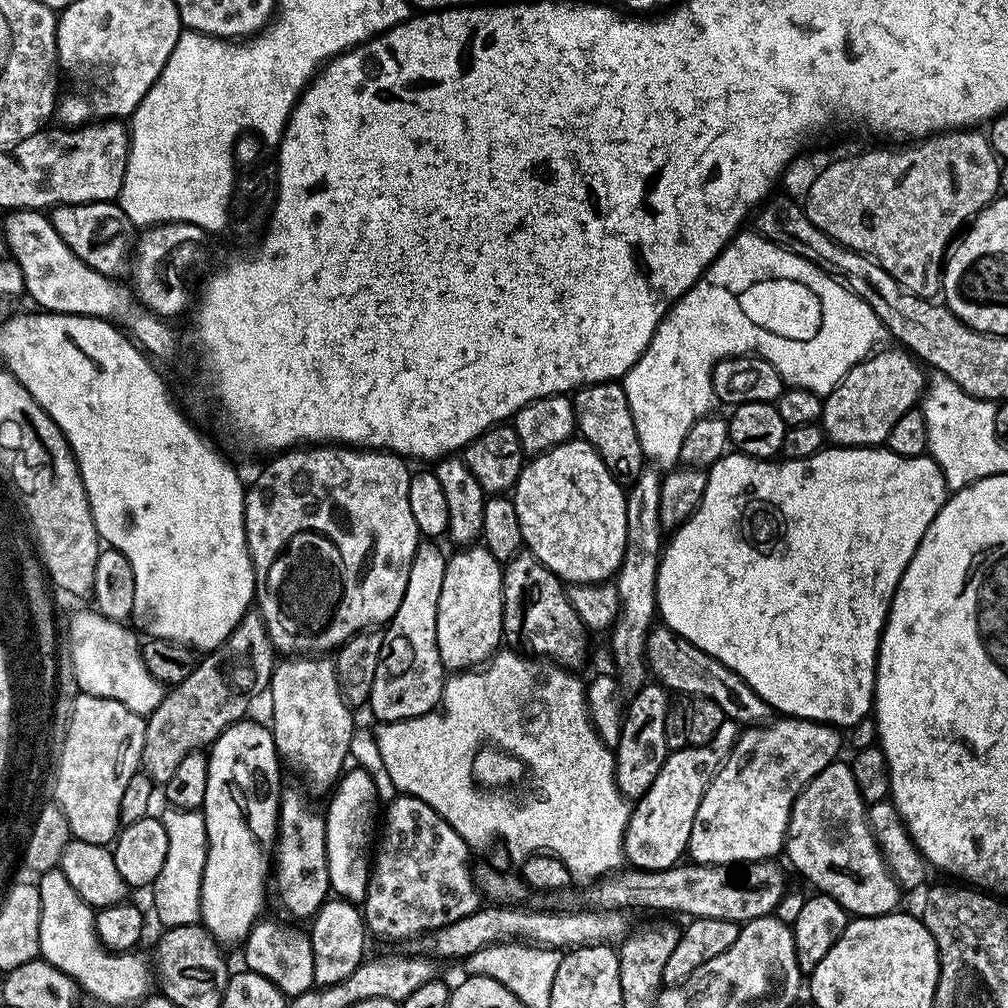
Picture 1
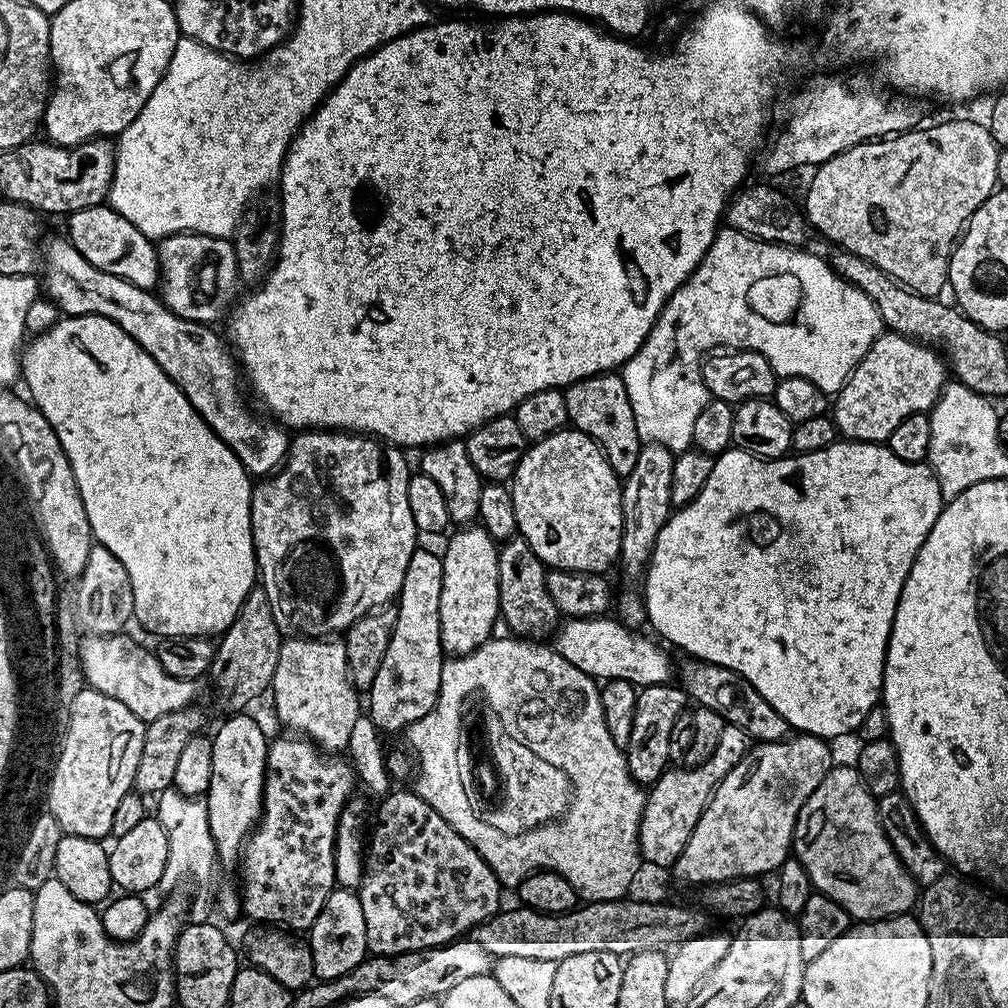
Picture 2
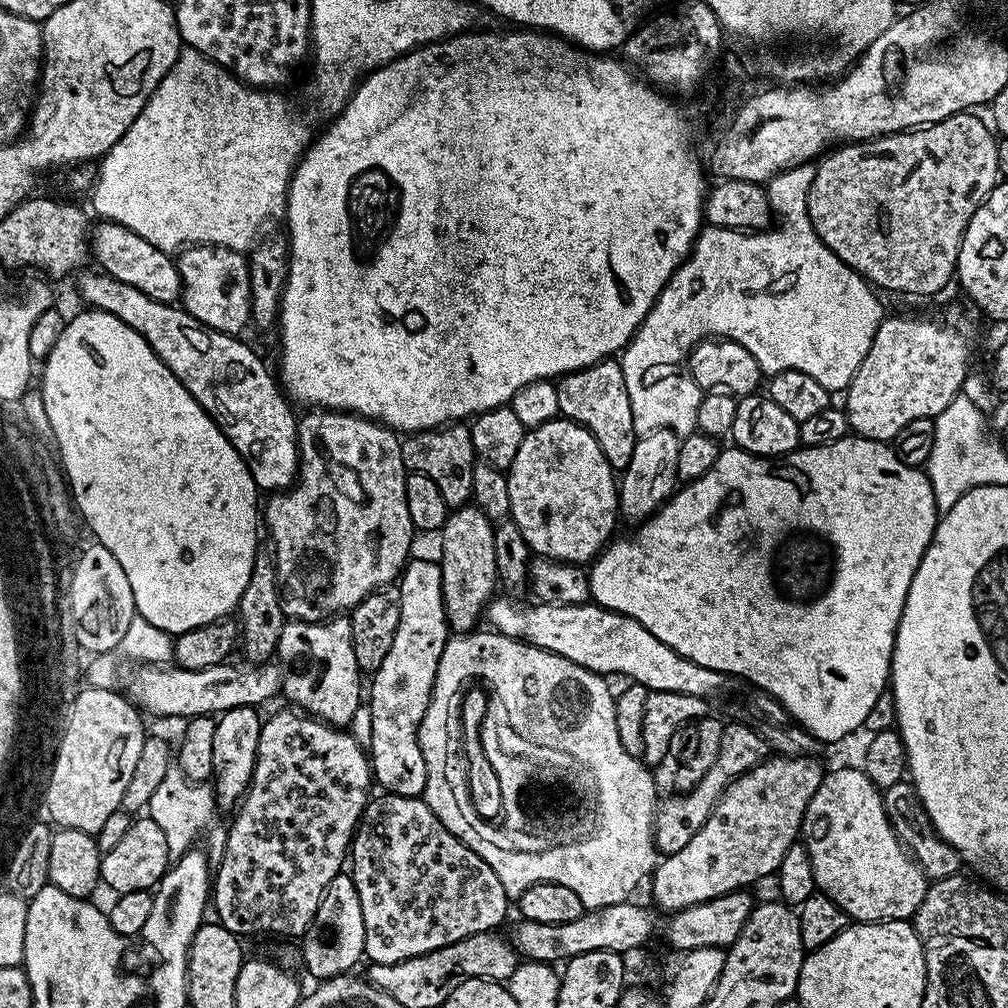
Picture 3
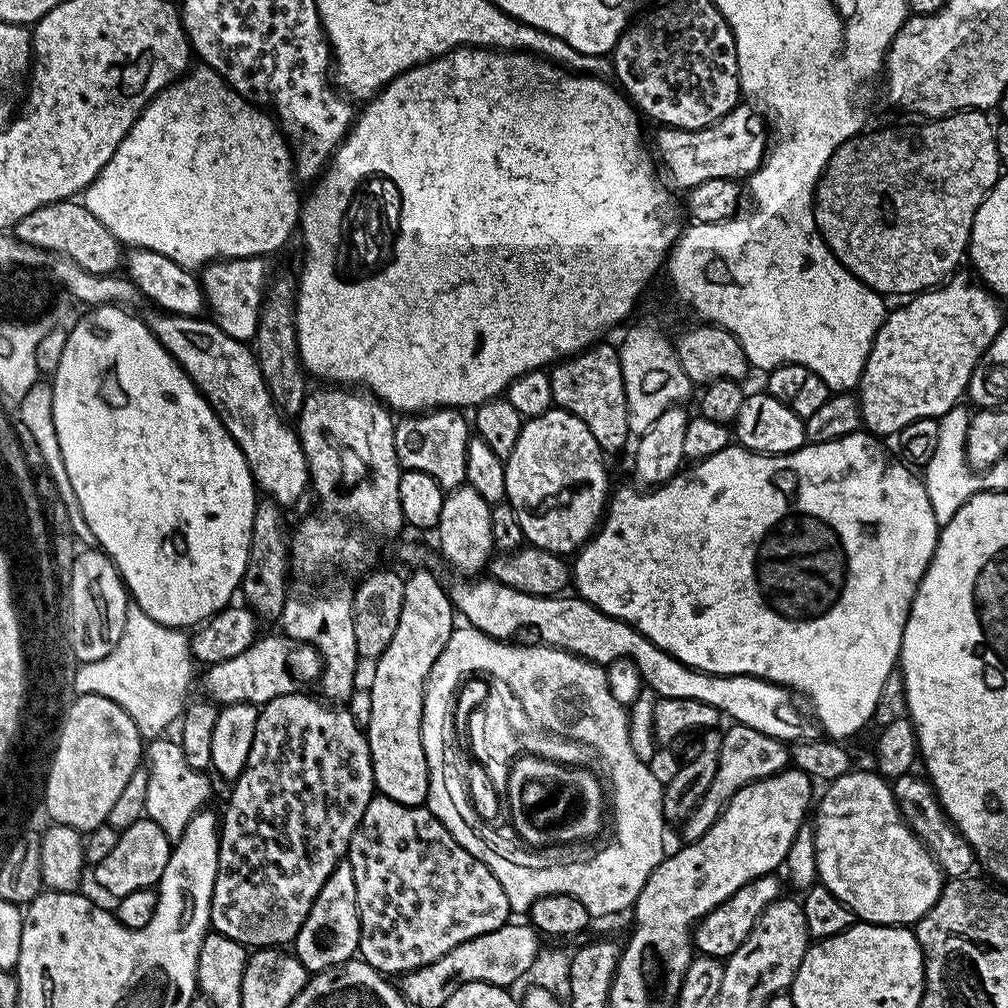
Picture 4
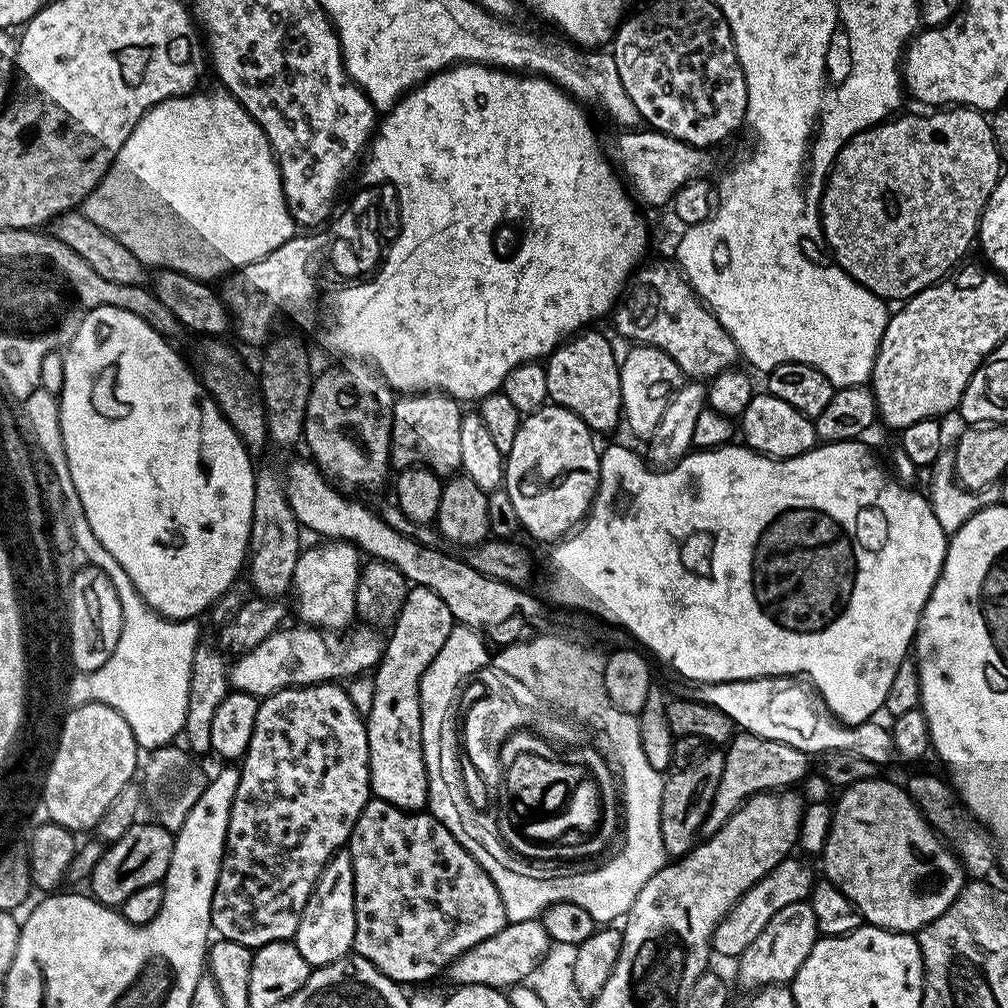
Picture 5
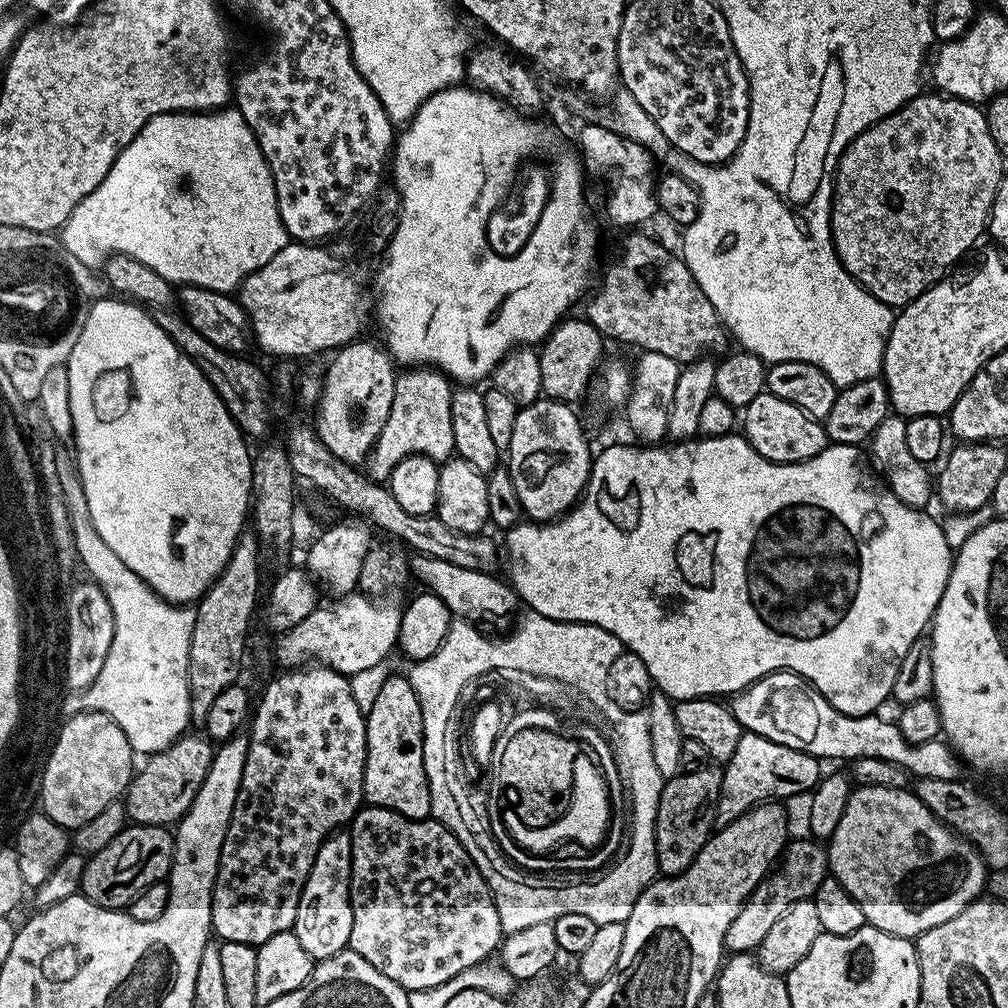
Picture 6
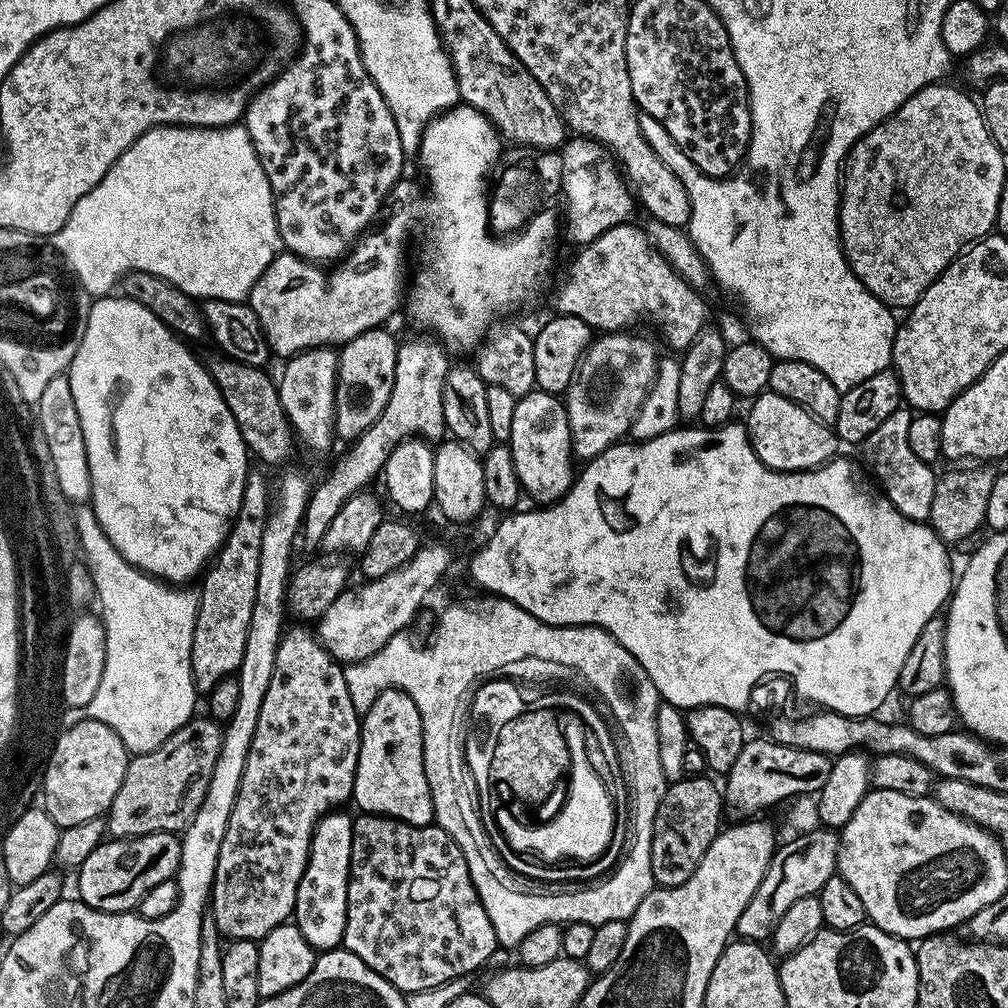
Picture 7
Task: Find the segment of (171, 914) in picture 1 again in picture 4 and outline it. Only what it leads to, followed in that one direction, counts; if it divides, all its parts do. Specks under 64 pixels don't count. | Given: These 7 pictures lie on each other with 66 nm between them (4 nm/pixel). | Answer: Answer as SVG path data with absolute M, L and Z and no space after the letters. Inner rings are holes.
M152 738L146 744L148 781L144 816L158 822L162 834L166 834L168 840L175 842L182 838L190 818L194 818L194 814L207 805L204 803L212 796L213 777L207 771L190 766L190 762L186 762L186 754L182 754L179 739L164 739L168 738Z

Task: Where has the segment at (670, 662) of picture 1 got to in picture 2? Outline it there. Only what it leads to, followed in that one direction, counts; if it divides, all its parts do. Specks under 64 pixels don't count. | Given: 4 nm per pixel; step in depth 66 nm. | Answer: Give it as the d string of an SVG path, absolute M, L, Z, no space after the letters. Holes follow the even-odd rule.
M684 658L678 664L678 684L688 693L689 697L701 708L709 708L724 716L725 724L738 726L738 730L745 732L753 741L765 744L779 744L781 740L788 739L790 729L786 718L746 682L739 672L723 668L717 664L711 664L705 660L695 658ZM680 676L680 680L679 680Z

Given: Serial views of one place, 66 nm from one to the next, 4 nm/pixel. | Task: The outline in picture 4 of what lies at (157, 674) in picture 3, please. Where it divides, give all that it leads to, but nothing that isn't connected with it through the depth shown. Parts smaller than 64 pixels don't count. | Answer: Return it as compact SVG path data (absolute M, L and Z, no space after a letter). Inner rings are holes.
M261 635L238 658L230 658L227 662L218 662L207 669L204 676L203 695L209 701L220 706L229 704L254 704L263 706L273 698L282 698L286 694L302 692L312 687L320 679L322 661L320 652L314 646L292 640L289 636Z

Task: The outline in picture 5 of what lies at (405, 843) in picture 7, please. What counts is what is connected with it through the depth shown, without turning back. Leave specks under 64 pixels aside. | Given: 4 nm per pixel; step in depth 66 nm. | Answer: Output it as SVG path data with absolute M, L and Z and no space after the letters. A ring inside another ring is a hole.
M369 799L362 814L358 814L358 822L354 822L346 851L354 866L356 929L352 947L401 986L432 980L439 972L441 975L466 950L505 926L502 898L486 870L427 811L405 810L385 800Z

